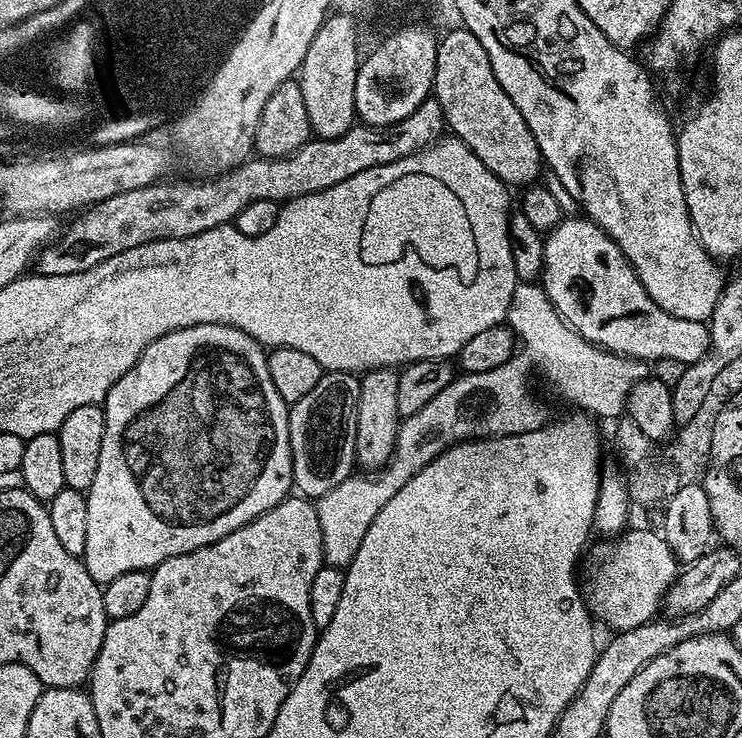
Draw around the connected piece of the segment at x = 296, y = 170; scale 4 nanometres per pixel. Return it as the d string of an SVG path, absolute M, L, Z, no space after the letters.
M429 98L414 110L414 114L387 128L360 122L333 140L312 138L288 156L249 158L227 172L200 178L204 180L196 180L193 184L157 182L142 190L114 194L114 198L106 198L81 211L77 215L80 217L65 232L63 229L52 243L47 244L34 261L35 271L41 276L78 274L81 270L90 270L90 266L98 266L98 262L106 262L106 258L114 258L114 254L122 254L122 250L134 250L134 246L146 242L197 236L220 224L232 224L250 202L287 202L338 186L338 182L346 182L346 178L354 178L354 174L362 174L362 170L386 166L412 156L422 148L429 148L445 132L440 104L435 98Z

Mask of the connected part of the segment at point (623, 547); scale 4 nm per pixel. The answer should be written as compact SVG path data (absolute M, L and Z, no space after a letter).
M632 526L621 532L619 536L600 543L604 544L591 545L592 561L588 564L588 577L585 580L583 577L582 580L582 595L588 611L599 623L601 620L606 627L612 628L613 633L632 630L651 621L661 611L664 596L678 575L676 555L664 541L663 535L659 531L651 532L648 528Z

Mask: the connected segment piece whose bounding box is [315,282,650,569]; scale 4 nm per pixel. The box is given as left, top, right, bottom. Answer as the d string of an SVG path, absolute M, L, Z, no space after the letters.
M517 283L514 298L510 298L507 323L518 341L515 356L483 374L457 375L450 386L438 390L418 414L401 419L394 452L384 468L371 474L350 475L315 501L327 567L347 569L354 554L358 554L358 546L362 546L362 538L366 538L366 530L370 530L370 522L374 522L378 510L382 510L382 506L386 506L422 466L434 462L438 454L453 444L490 436L526 434L541 428L546 417L528 385L528 375L535 368L544 368L545 378L562 399L573 400L580 407L577 409L609 422L625 415L630 390L634 390L638 382L649 379L650 368L645 361L615 356L597 344L586 342L586 338L575 332L560 317L558 310L554 310L539 283Z

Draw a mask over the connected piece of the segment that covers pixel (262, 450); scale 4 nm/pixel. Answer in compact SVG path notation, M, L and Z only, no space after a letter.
M229 324L186 326L167 332L162 338L150 342L150 346L146 346L135 366L126 374L122 374L118 382L114 382L102 407L106 418L106 434L102 434L102 454L98 454L98 474L94 474L94 482L86 493L88 497L86 550L82 557L86 570L101 586L118 578L118 574L126 574L130 570L146 572L166 562L166 558L178 558L178 554L190 554L190 550L210 546L210 542L218 542L218 538L226 538L226 534L234 534L234 530L266 514L266 510L278 506L278 502L285 500L293 491L292 451L288 437L289 405L285 404L282 394L274 390L274 382L270 379L268 352L264 345L234 326Z

